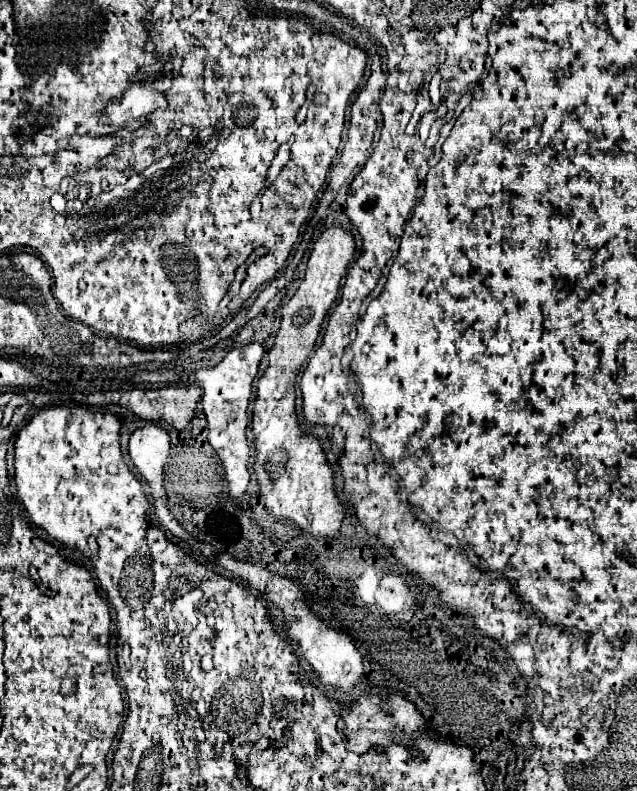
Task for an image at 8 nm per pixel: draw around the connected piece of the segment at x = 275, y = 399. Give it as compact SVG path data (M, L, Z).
M327 228L321 232L321 236L315 240L315 246L311 250L305 278L295 292L295 296L283 304L281 308L281 326L277 332L277 338L269 350L269 365L263 372L263 376L257 382L257 398L253 408L253 446L255 446L255 474L261 488L261 496L265 500L265 508L273 518L291 520L295 522L303 532L315 536L319 542L331 542L341 526L343 520L343 508L335 496L335 484L333 484L333 470L327 464L327 458L319 446L319 440L303 434L299 430L297 414L295 414L295 374L299 372L299 364L303 364L303 354L311 354L311 348L317 340L317 334L321 330L321 322L325 314L329 312L331 304L337 298L341 278L347 274L349 262L355 256L355 238L351 232L343 228Z

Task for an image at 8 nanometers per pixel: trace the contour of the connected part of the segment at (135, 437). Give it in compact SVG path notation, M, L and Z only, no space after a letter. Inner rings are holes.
M145 424L143 428L137 428L129 438L129 458L141 478L151 488L151 496L155 500L155 514L159 524L171 532L177 534L177 520L167 508L167 492L163 486L163 464L169 456L169 434L167 430Z

